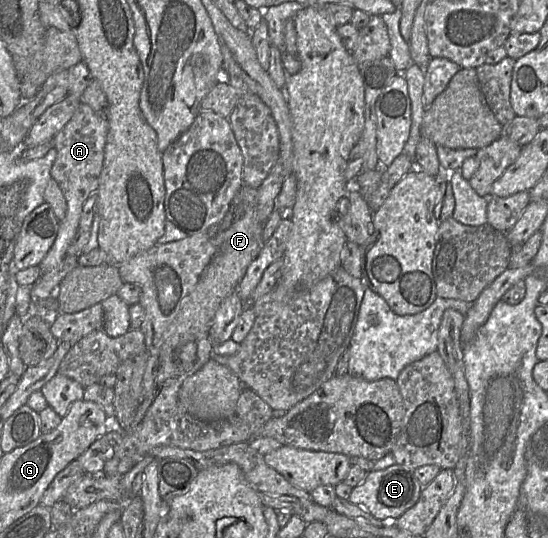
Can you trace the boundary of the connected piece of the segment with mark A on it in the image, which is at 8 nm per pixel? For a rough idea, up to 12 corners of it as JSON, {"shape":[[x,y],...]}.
{"shape":[[80,103],[53,138],[67,210],[39,264],[54,273],[98,189],[106,117]]}

